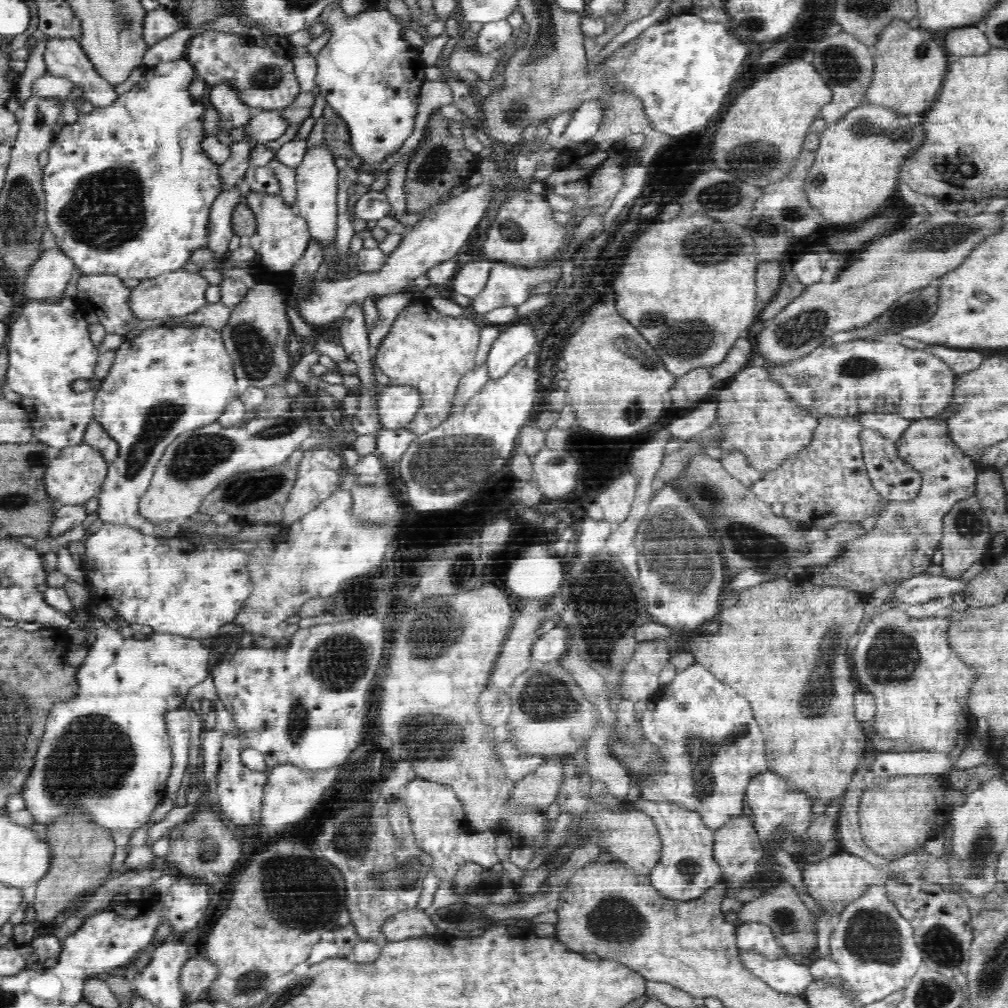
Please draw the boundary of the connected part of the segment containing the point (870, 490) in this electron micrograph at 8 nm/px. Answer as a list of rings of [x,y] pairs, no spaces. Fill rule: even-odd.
[[[826,415],[818,418],[816,430],[813,431],[809,443],[773,469],[756,470],[748,463],[748,455],[744,456],[740,451],[732,456],[723,455],[720,461],[758,500],[769,505],[782,502],[783,508],[786,508],[783,510],[784,517],[796,521],[797,524],[806,524],[806,527],[830,530],[836,524],[860,522],[868,516],[876,515],[874,508],[878,508],[882,500],[871,484],[863,461],[859,437],[862,430],[863,425],[859,418]],[[812,516],[820,516],[820,520],[810,520]]]

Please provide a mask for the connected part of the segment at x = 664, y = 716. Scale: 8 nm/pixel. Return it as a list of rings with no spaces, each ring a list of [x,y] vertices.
[[[694,662],[648,700],[641,725],[648,740],[668,759],[666,772],[650,774],[650,780],[639,783],[642,798],[675,802],[694,810],[711,830],[743,814],[748,783],[760,770],[766,770],[768,762],[764,736],[748,700]]]

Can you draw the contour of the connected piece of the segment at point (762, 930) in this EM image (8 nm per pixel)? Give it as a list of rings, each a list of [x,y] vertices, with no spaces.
[[[750,921],[736,927],[736,946],[739,952],[754,950],[769,960],[778,959],[783,953],[779,939],[770,926],[758,921]]]

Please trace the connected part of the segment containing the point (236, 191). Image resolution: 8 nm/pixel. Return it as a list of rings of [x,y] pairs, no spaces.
[[[246,180],[238,182],[234,187],[222,191],[212,203],[207,246],[218,258],[228,252],[228,244],[235,235],[232,228],[232,215],[237,204],[243,202],[243,198],[250,190],[250,184]]]

